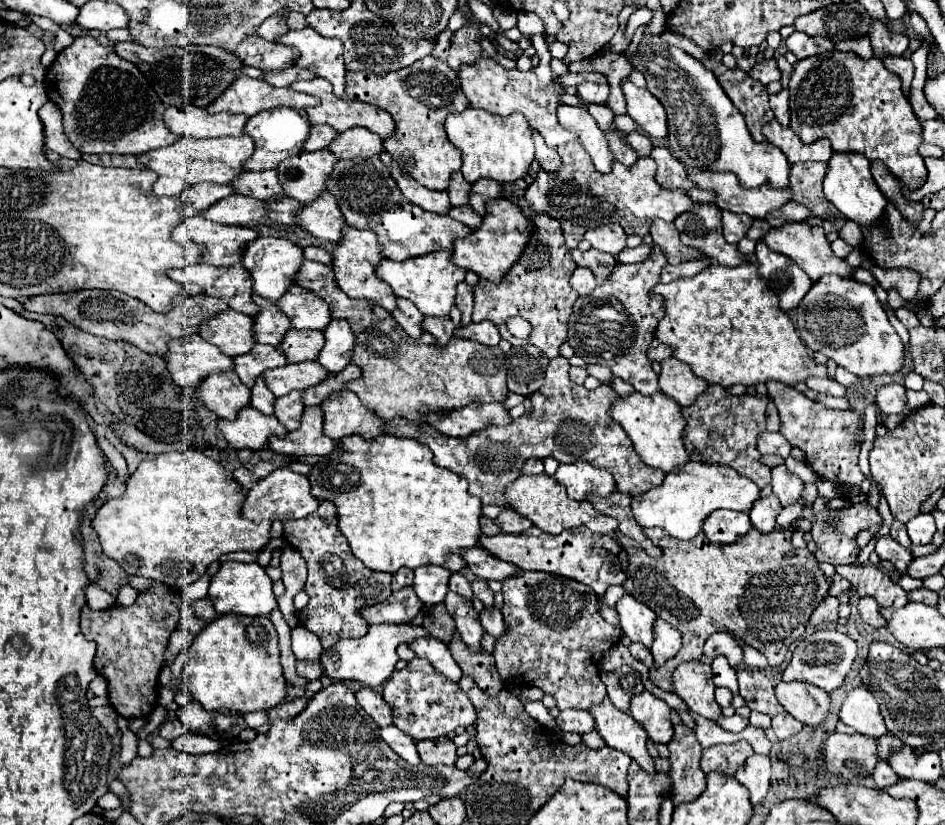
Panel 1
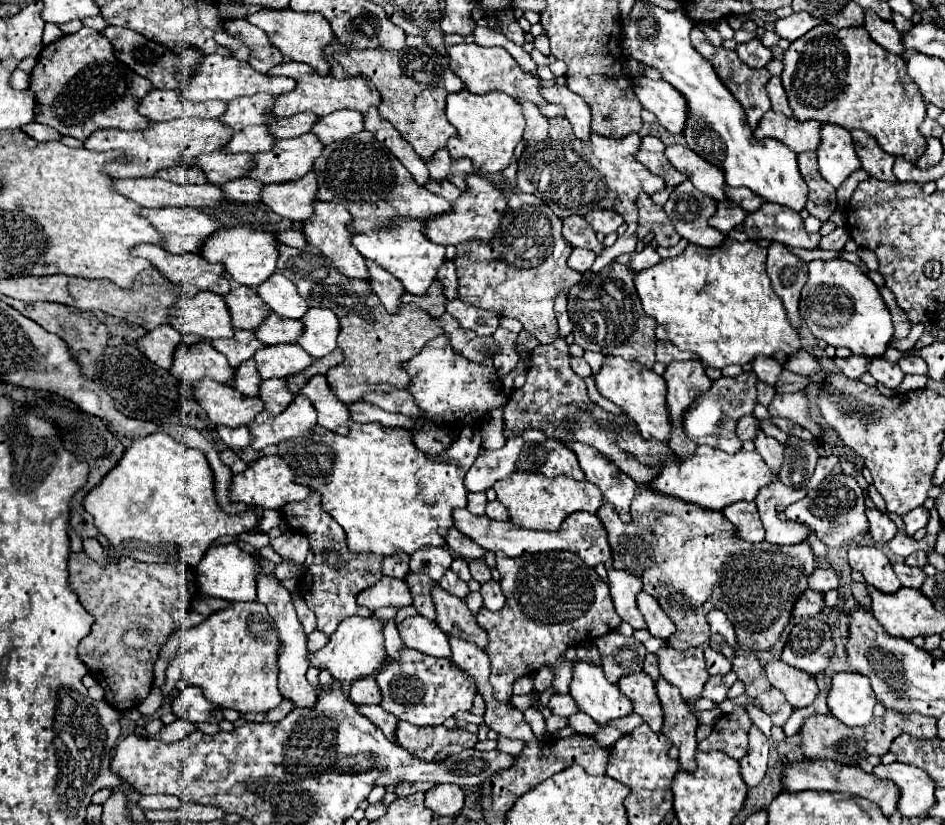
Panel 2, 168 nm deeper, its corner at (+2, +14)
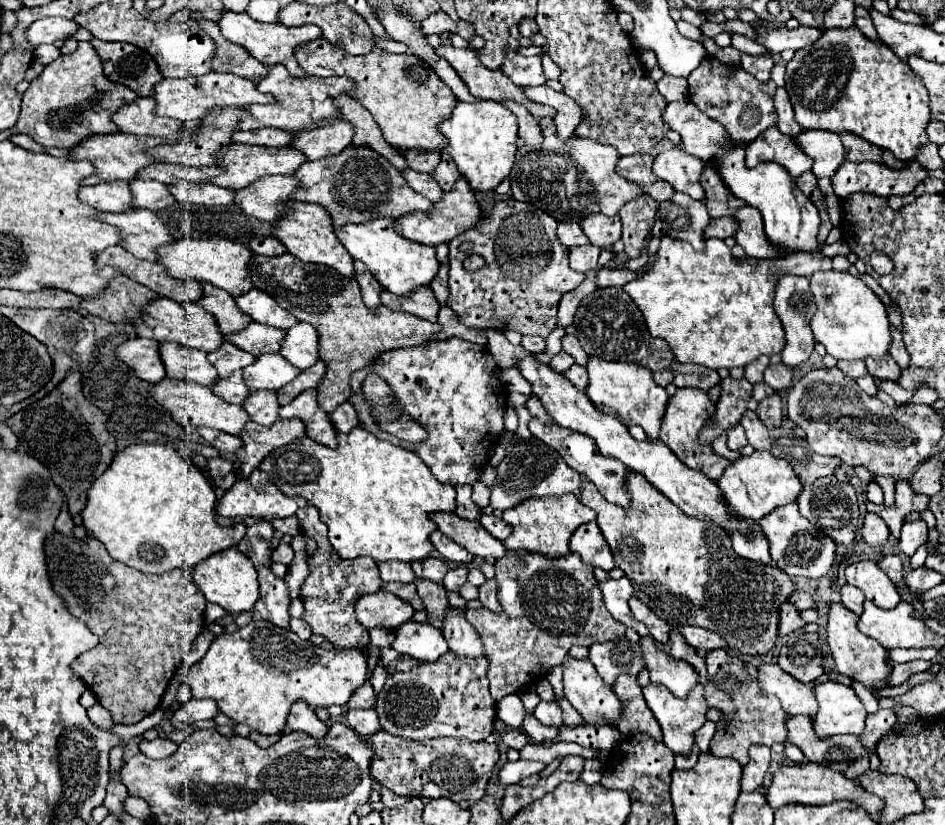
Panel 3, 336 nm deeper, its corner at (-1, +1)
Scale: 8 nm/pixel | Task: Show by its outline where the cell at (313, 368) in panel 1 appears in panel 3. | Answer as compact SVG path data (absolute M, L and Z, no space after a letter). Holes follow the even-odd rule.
M260 354L252 366L244 368L244 382L250 390L280 390L300 374L280 354Z

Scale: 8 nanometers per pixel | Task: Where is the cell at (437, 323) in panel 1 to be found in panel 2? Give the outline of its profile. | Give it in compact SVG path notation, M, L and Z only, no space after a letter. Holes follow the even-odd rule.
M435 281L429 287L429 293L425 293L425 297L417 297L417 295L411 295L411 293L403 295L403 303L415 303L415 305L425 309L435 319L445 313L445 301L447 301L447 297L443 295L441 281Z

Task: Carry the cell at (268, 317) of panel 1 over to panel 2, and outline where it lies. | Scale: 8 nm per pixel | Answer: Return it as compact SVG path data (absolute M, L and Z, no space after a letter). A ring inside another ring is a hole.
M225 275L225 277L231 283L231 293L225 295L225 301L231 311L233 327L235 329L249 329L249 331L259 329L259 325L271 313L269 305L265 305L265 301L261 301L261 297L257 297L257 291L253 287L239 285L229 275Z

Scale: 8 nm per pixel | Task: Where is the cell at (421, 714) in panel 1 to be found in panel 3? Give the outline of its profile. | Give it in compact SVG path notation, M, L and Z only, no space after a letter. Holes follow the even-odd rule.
M382 648L380 662L386 664L388 678L378 694L376 712L382 730L388 734L410 740L442 736L484 740L492 734L496 706L492 706L492 696L488 692L488 656L456 658L456 654L450 652L436 662L416 662L416 658L408 658L408 654Z

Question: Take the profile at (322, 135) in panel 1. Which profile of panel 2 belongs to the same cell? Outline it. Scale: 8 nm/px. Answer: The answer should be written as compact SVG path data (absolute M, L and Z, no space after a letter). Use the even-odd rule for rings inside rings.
M303 111L291 117L283 117L277 123L271 123L271 133L277 139L289 139L289 137L299 137L303 133L309 133L313 129L313 125L319 121L321 117L317 117L311 111Z

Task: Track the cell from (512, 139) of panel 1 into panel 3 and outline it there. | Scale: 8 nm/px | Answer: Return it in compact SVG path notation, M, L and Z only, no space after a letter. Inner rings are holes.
M478 100L472 104L458 102L452 116L444 120L438 130L448 138L446 146L440 150L442 156L450 156L460 174L468 180L470 188L476 192L494 190L508 174L516 154L518 122L516 116L494 100Z

